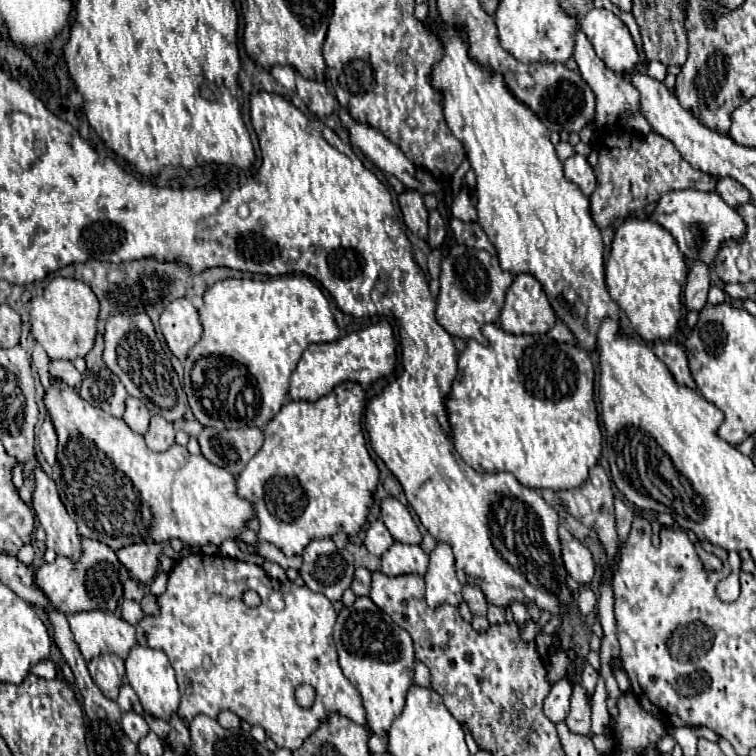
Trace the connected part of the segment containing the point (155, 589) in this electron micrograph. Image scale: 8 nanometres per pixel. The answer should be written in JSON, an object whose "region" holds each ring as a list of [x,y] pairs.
{"region":[[[158,572],[156,578],[154,578],[154,582],[150,584],[150,592],[154,596],[160,596],[166,590],[166,580],[168,580],[168,574],[166,572]]]}

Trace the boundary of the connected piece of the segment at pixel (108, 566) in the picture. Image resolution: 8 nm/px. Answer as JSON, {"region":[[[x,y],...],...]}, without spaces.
{"region":[[[82,538],[82,554],[78,560],[56,556],[52,564],[42,564],[36,572],[36,584],[46,594],[46,598],[64,614],[102,610],[114,612],[124,596],[124,582],[130,578],[128,570],[120,564],[116,552],[102,542]]]}

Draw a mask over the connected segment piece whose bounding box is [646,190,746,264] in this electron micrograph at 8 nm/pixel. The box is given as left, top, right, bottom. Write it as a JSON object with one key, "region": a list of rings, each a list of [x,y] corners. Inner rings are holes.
{"region":[[[678,190],[672,194],[664,194],[656,204],[656,210],[646,216],[648,220],[666,228],[678,242],[680,252],[690,260],[704,260],[712,264],[718,252],[718,244],[728,238],[740,238],[746,230],[742,218],[734,208],[730,208],[718,194],[714,192],[698,192],[698,190]]]}

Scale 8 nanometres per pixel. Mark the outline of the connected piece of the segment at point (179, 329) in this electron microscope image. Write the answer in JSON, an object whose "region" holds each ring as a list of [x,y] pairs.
{"region":[[[178,298],[160,316],[160,330],[172,354],[180,360],[186,358],[188,350],[200,340],[202,326],[198,312],[188,298]]]}

